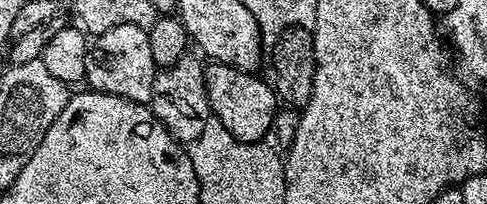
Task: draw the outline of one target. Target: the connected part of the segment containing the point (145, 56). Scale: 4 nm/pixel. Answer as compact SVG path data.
M124 25L123 27L111 27L111 31L96 37L88 46L84 84L94 93L119 95L128 101L148 105L158 70L151 57L148 33L148 29Z

